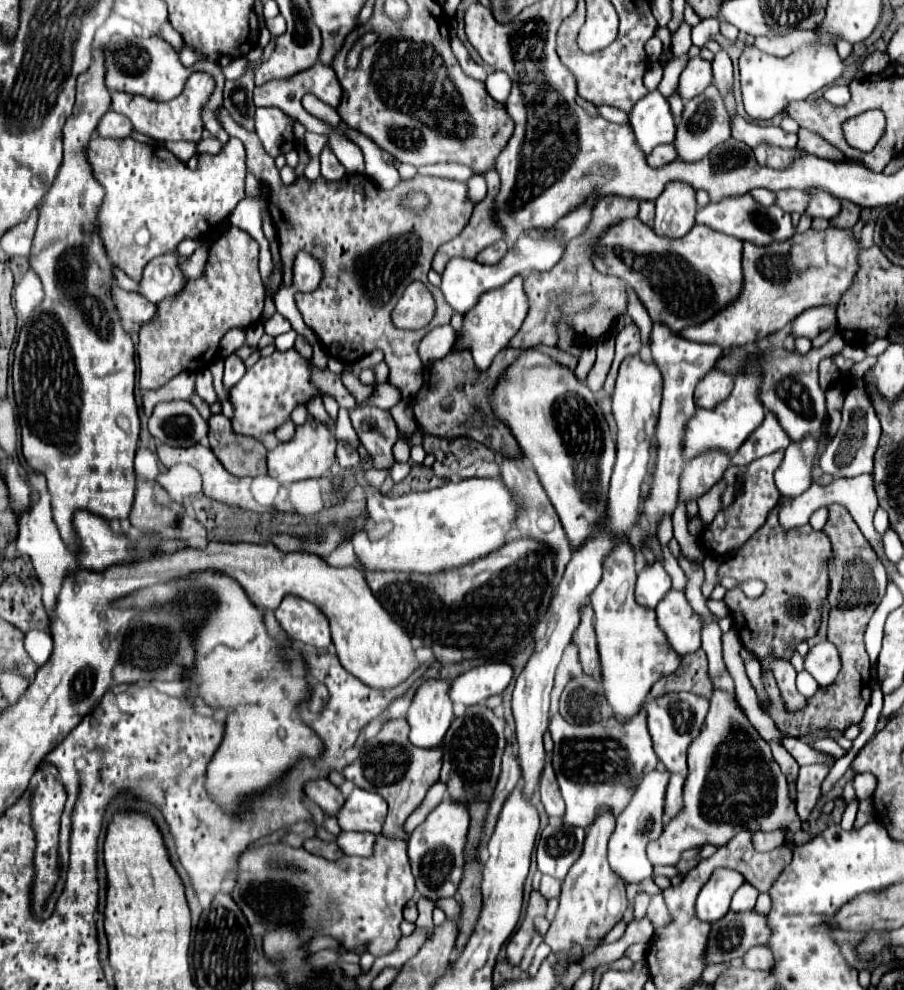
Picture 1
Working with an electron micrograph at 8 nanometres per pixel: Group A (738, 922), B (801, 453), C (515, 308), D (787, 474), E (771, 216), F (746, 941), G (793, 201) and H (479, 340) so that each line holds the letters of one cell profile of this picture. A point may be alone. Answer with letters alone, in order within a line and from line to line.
A F
B D
C H
E
G

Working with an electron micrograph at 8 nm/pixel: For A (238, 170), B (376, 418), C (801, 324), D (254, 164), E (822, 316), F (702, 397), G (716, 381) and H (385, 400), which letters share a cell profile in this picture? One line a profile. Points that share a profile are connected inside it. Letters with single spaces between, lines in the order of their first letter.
A
B
C E
D
F G
H

